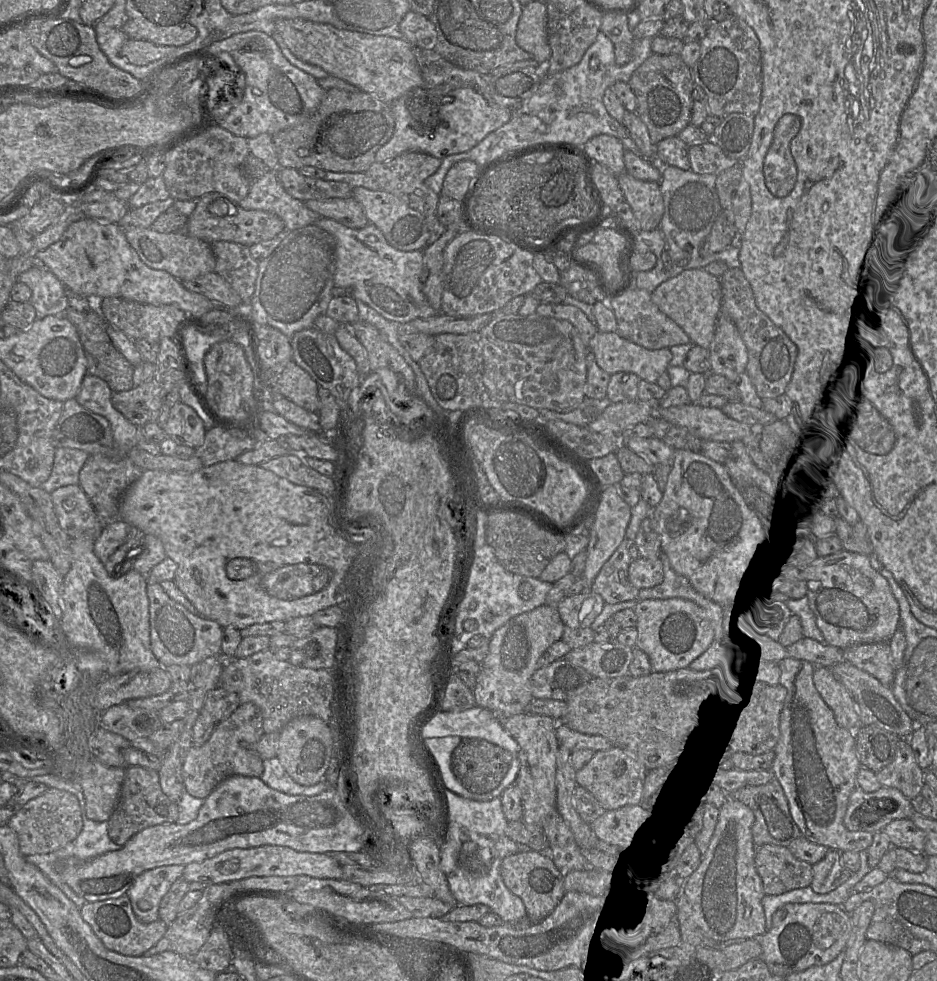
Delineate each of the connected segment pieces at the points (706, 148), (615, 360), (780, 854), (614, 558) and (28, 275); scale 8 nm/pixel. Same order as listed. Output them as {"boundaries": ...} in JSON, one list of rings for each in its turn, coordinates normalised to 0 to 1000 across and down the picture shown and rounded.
{"boundaries":[[[[756,143],[750,147],[735,151],[736,172],[744,177],[762,177],[789,167],[789,164],[777,160],[762,144]]],[[[637,337],[628,354],[637,372],[648,381],[676,380],[694,390],[700,390],[703,383],[712,379],[717,366],[714,355],[692,357],[662,344],[658,338]]],[[[815,860],[807,863],[805,879],[816,911],[864,903],[867,898],[866,881],[848,874],[839,862]]],[[[665,550],[642,577],[630,601],[639,606],[648,616],[680,611],[682,600],[677,598],[670,590],[670,580],[673,573],[669,550]]],[[[47,270],[35,271],[19,281],[19,286],[28,290],[34,297],[33,311],[38,315],[39,325],[52,321],[68,321],[75,313],[70,293]]]]}

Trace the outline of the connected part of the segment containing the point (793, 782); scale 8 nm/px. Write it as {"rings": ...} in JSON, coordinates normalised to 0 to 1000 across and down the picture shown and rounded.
{"rings":[[[835,670],[829,674],[829,695],[839,701],[840,707],[832,728],[832,751],[825,764],[827,771],[822,784],[836,804],[843,830],[857,853],[895,869],[924,867],[932,850],[906,847],[900,840],[907,809],[915,802],[914,789],[919,781],[914,768],[911,745],[893,738],[889,725],[869,698],[869,683],[870,679],[860,673]]]}

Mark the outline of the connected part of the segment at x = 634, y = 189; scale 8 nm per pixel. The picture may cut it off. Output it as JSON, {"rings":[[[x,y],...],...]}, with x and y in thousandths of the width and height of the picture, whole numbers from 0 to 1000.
{"rings":[[[669,175],[658,181],[667,205],[683,227],[684,235],[702,233],[709,217],[703,186],[681,183]]]}

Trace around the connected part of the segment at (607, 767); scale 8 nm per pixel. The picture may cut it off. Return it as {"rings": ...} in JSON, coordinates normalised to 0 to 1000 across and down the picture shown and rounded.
{"rings":[[[660,761],[637,766],[631,776],[615,788],[618,802],[629,806],[646,825],[660,826],[665,823],[687,823],[687,801],[694,788],[676,771]]]}

